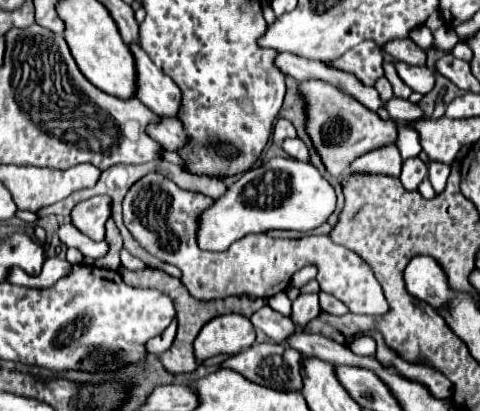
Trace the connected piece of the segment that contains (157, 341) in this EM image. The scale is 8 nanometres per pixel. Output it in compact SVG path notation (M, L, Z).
M173 322L173 324L171 324L165 332L161 332L159 336L151 338L151 340L145 344L145 348L147 348L151 354L161 354L161 352L169 350L169 346L171 346L173 340L175 340L175 332L177 332L177 322Z

